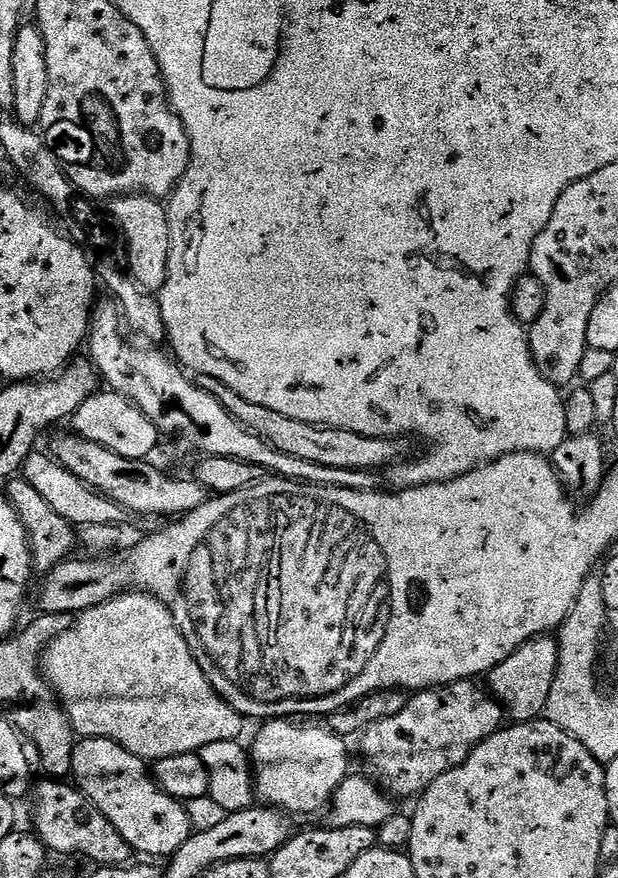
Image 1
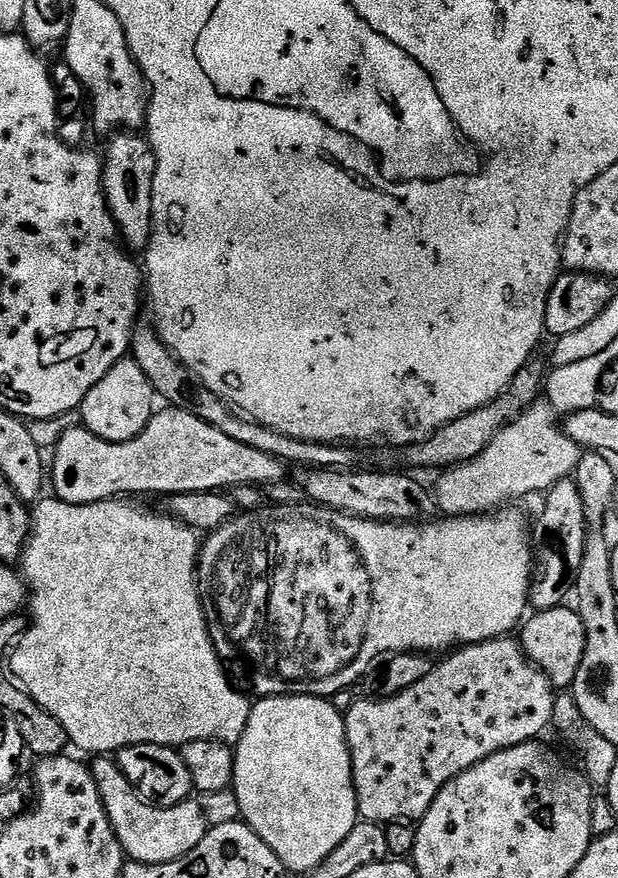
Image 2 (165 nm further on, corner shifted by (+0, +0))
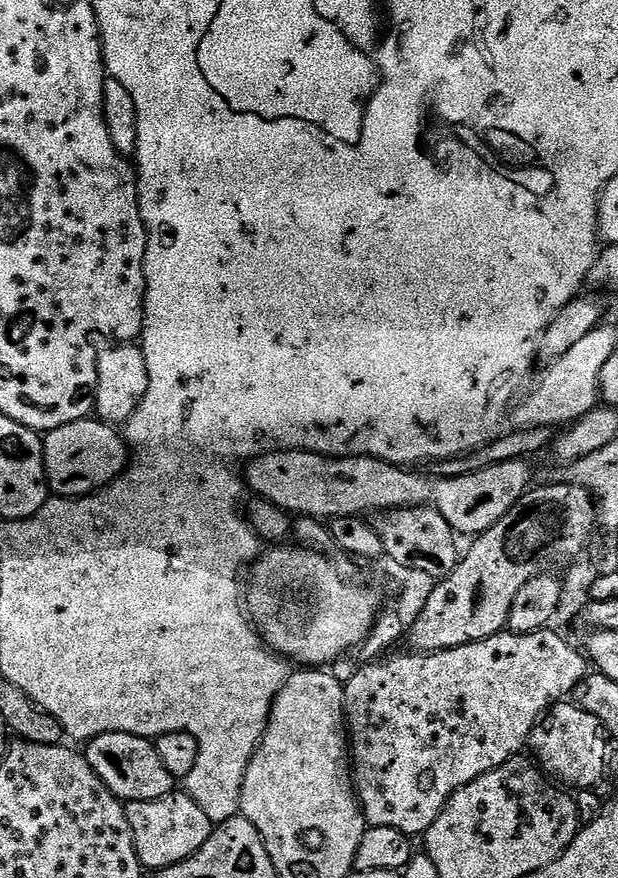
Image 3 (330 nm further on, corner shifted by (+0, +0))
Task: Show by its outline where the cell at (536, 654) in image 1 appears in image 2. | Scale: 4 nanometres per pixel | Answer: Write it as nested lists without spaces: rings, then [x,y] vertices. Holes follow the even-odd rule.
[[[561,606],[545,612],[533,611],[523,621],[518,639],[529,660],[544,671],[553,689],[571,689],[578,674],[578,666],[582,666],[582,654],[586,650],[586,626],[575,607]]]

